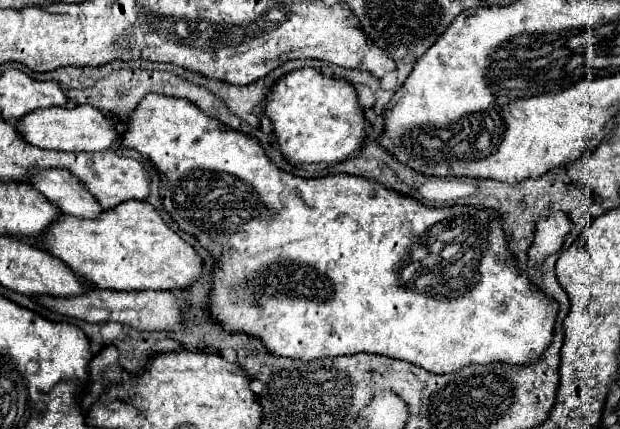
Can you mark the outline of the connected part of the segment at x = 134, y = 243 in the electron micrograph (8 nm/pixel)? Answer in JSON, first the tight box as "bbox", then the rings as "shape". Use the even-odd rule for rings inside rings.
{"bbox":[42,200,204,290],"shape":[[[126,200],[126,204],[106,210],[98,220],[82,220],[62,214],[54,228],[50,228],[50,232],[44,236],[42,246],[46,246],[46,250],[56,258],[62,258],[92,286],[108,290],[186,290],[202,278],[204,270],[204,260],[198,256],[198,252],[162,220],[152,204],[140,200]]]}

